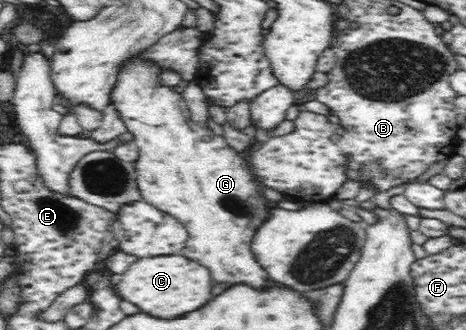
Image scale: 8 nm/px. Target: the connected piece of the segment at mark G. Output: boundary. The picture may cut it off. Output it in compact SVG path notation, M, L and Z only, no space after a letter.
M136 55L121 68L118 82L111 92L111 102L116 104L122 124L134 135L133 142L139 148L135 169L142 200L162 212L172 214L188 228L188 240L182 254L190 260L202 262L202 266L210 270L214 284L248 284L262 290L268 286L268 276L250 250L250 236L254 236L258 226L268 218L268 208L260 186L251 174L246 155L240 155L230 148L223 135L216 135L212 129L194 123L182 95L173 87L158 83L156 76L160 74L156 65L148 65L140 61L140 55Z

